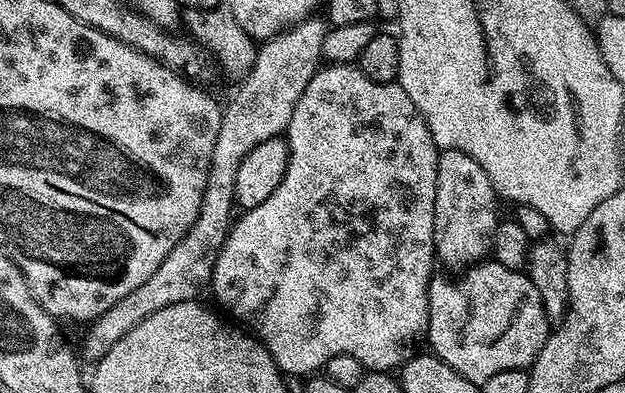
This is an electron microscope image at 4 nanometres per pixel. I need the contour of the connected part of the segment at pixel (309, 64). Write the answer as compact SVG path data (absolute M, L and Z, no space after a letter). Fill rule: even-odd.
M310 16L304 18L302 22L298 22L296 26L291 26L281 34L276 34L275 37L260 43L257 59L251 72L238 85L241 87L234 92L233 99L227 104L224 103L219 124L219 136L215 136L215 148L211 152L207 184L203 192L203 200L199 204L199 212L195 216L195 224L191 224L185 237L179 240L179 244L175 244L171 248L171 252L163 260L163 264L159 264L159 268L155 268L155 272L151 272L151 276L147 276L147 280L143 280L143 284L139 284L139 288L135 288L135 292L127 292L127 296L123 296L123 300L111 304L111 308L107 308L107 312L103 312L88 323L86 330L89 331L85 334L85 343L82 344L80 353L83 358L83 353L85 353L89 364L100 362L103 356L107 356L107 352L111 352L111 348L115 348L115 344L119 344L119 340L123 340L123 336L127 336L127 332L131 332L131 328L135 328L143 320L147 320L147 316L159 312L159 308L191 302L202 297L201 289L204 286L206 289L210 285L213 269L217 263L217 255L221 247L225 245L225 237L228 236L231 223L235 218L235 213L233 214L235 176L239 172L239 164L243 164L243 156L247 156L247 152L251 152L251 148L259 148L259 144L263 144L263 140L271 140L288 131L289 121L295 112L295 104L299 104L299 96L303 96L307 84L322 65L321 53L323 52L326 29L327 22L324 17Z

